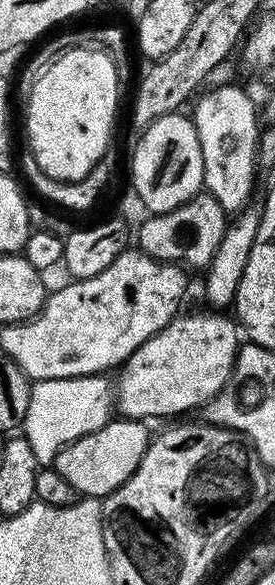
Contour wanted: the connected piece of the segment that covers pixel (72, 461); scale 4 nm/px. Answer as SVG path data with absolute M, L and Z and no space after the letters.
M110 419L102 429L83 435L77 441L64 445L52 458L52 468L56 469L78 495L89 499L105 499L116 491L131 474L137 470L151 440L148 424L145 421Z

